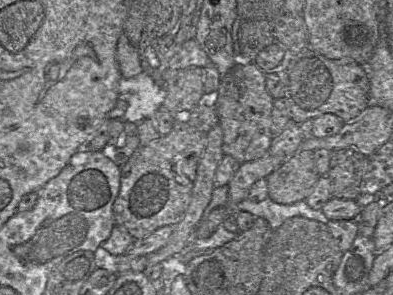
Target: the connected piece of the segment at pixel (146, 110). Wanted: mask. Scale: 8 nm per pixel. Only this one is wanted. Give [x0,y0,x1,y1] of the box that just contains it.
[118,72,166,124]

